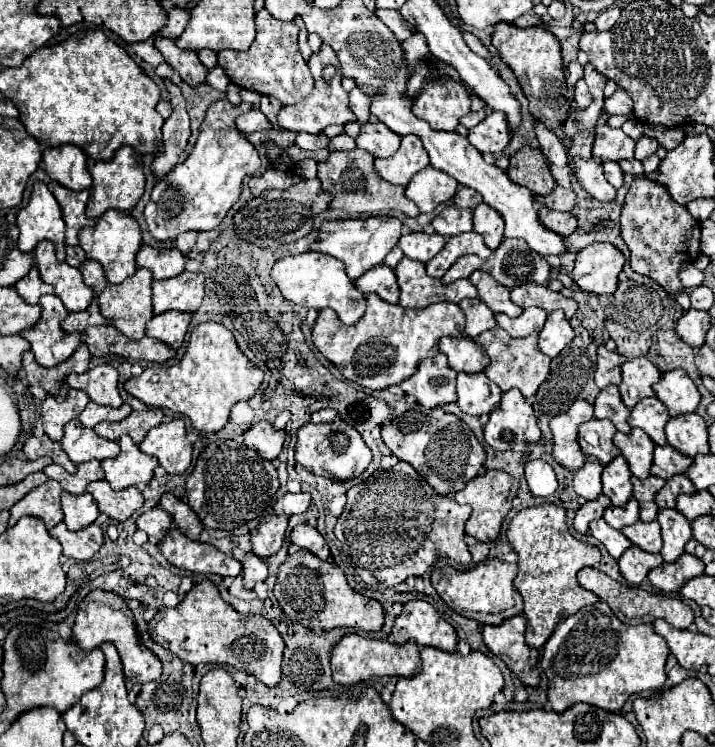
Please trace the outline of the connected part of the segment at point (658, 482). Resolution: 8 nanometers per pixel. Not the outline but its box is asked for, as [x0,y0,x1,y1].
[631,477,663,521]

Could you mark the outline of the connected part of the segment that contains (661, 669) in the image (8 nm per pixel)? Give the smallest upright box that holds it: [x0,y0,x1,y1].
[541,601,667,713]

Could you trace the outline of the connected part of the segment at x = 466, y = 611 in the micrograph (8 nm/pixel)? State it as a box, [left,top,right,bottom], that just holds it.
[431,559,523,625]

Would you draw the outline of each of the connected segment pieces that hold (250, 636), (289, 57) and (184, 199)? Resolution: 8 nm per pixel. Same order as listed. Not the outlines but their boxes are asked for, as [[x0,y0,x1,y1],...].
[[149,579,285,687],[219,9,311,105],[145,99,261,241]]

